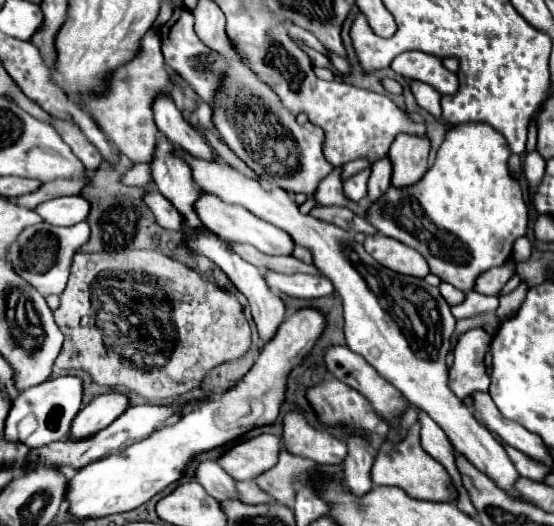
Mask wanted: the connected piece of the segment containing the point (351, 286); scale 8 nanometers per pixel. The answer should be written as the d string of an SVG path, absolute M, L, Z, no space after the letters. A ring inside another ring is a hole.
M180 147L174 149L174 155L190 167L192 179L204 193L212 193L226 203L248 209L256 217L288 231L292 239L296 239L296 245L308 247L314 255L314 265L334 283L344 301L346 345L354 353L362 355L414 407L426 411L446 433L452 447L462 453L476 469L494 479L494 483L498 487L504 487L504 491L512 491L512 495L520 497L514 491L514 481L520 475L516 473L504 447L484 425L476 421L472 411L464 405L462 399L454 395L448 385L446 355L452 347L450 337L454 333L456 319L450 313L450 307L440 295L438 287L428 285L424 279L398 275L388 271L386 267L380 267L380 263L376 263L364 251L364 247L354 241L352 233L332 223L314 219L312 215L302 215L298 211L298 205L282 189L266 191L258 181L248 179L232 165L194 157ZM406 295L420 297L412 303L412 299L406 301ZM406 349L416 361L406 361Z

